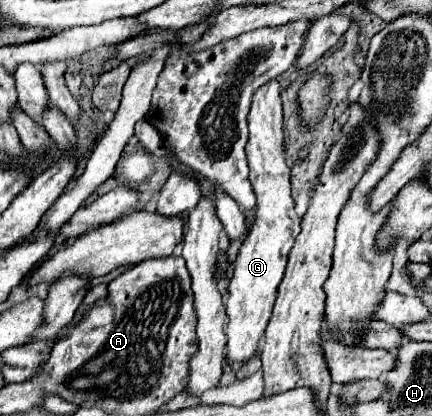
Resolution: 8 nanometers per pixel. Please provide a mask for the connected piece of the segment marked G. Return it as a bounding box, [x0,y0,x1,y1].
[225,80,301,368]

